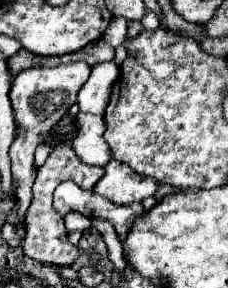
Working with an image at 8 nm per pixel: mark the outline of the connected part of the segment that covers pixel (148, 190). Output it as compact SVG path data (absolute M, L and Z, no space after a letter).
M111 160L105 166L105 176L95 184L93 192L105 196L113 204L125 206L153 196L157 192L157 186L159 184L155 182L155 178L135 174L127 164Z

